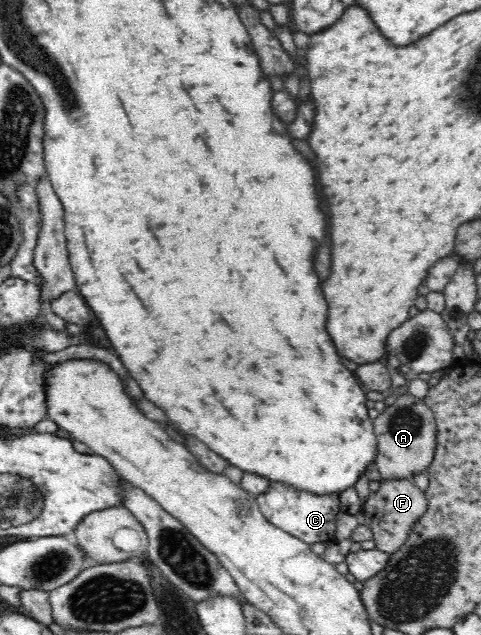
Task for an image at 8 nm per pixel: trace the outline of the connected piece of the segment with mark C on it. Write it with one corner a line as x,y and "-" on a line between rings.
274,481
265,493
255,495
263,516
282,531
301,539
309,546
316,543
335,543
336,519
342,513
341,493
317,495
304,489
297,489
288,483

